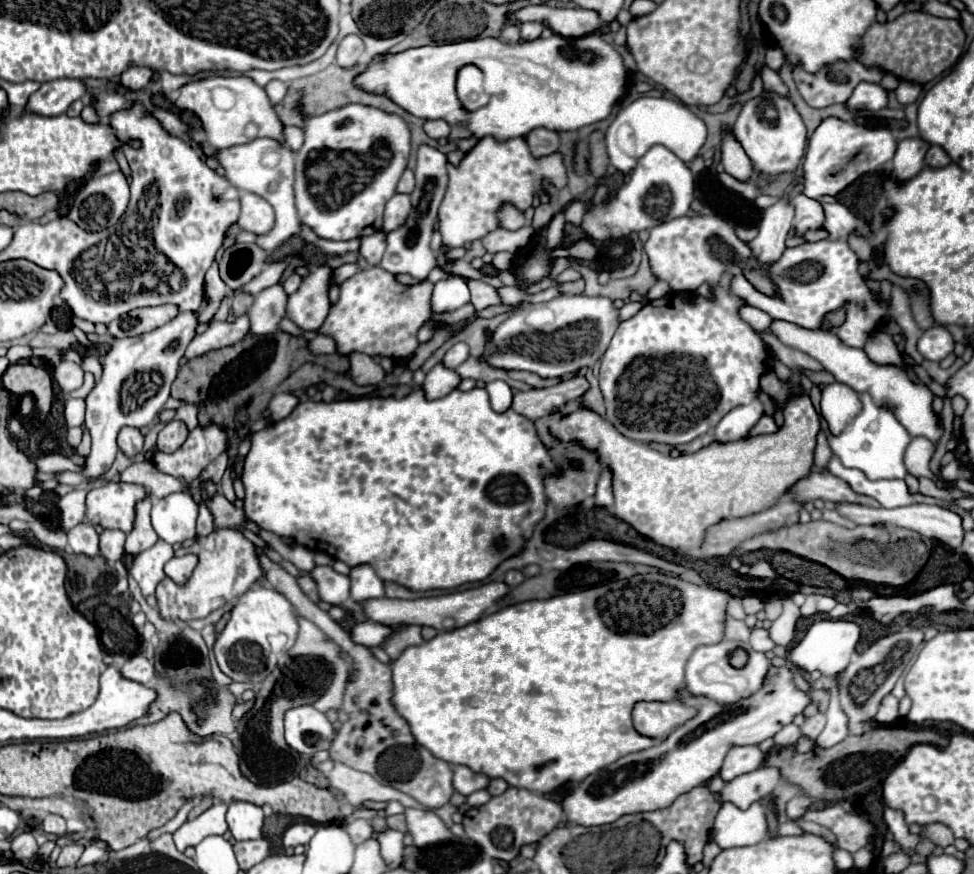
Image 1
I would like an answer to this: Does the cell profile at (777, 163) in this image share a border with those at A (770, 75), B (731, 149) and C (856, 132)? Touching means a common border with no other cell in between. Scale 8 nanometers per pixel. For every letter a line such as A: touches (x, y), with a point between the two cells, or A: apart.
A: touches (776, 93)
B: touches (744, 152)
C: touches (805, 149)

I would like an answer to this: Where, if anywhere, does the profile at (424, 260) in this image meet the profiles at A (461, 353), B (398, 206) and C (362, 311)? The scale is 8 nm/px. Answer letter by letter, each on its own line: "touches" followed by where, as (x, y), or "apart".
A: apart
B: touches (406, 218)
C: touches (386, 270)

